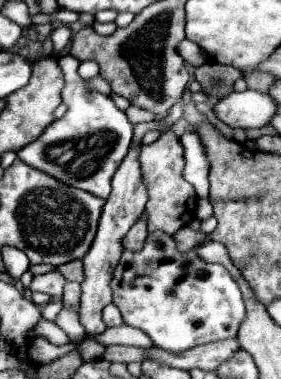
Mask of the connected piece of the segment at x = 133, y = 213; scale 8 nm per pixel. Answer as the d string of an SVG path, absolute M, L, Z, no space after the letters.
M131 148L129 154L125 156L125 160L121 162L121 166L117 168L115 176L113 176L113 190L107 198L107 204L103 208L101 220L99 220L99 230L97 236L93 240L91 250L87 252L87 256L83 258L85 264L85 280L81 284L83 294L81 294L81 324L85 328L87 334L101 334L107 326L101 318L101 312L107 304L111 304L111 288L109 288L109 276L113 272L113 268L117 266L117 260L121 258L123 252L123 244L121 240L125 238L125 234L129 232L129 228L139 220L139 216L145 210L147 204L147 192L145 186L141 182L141 168L139 168L139 148Z

